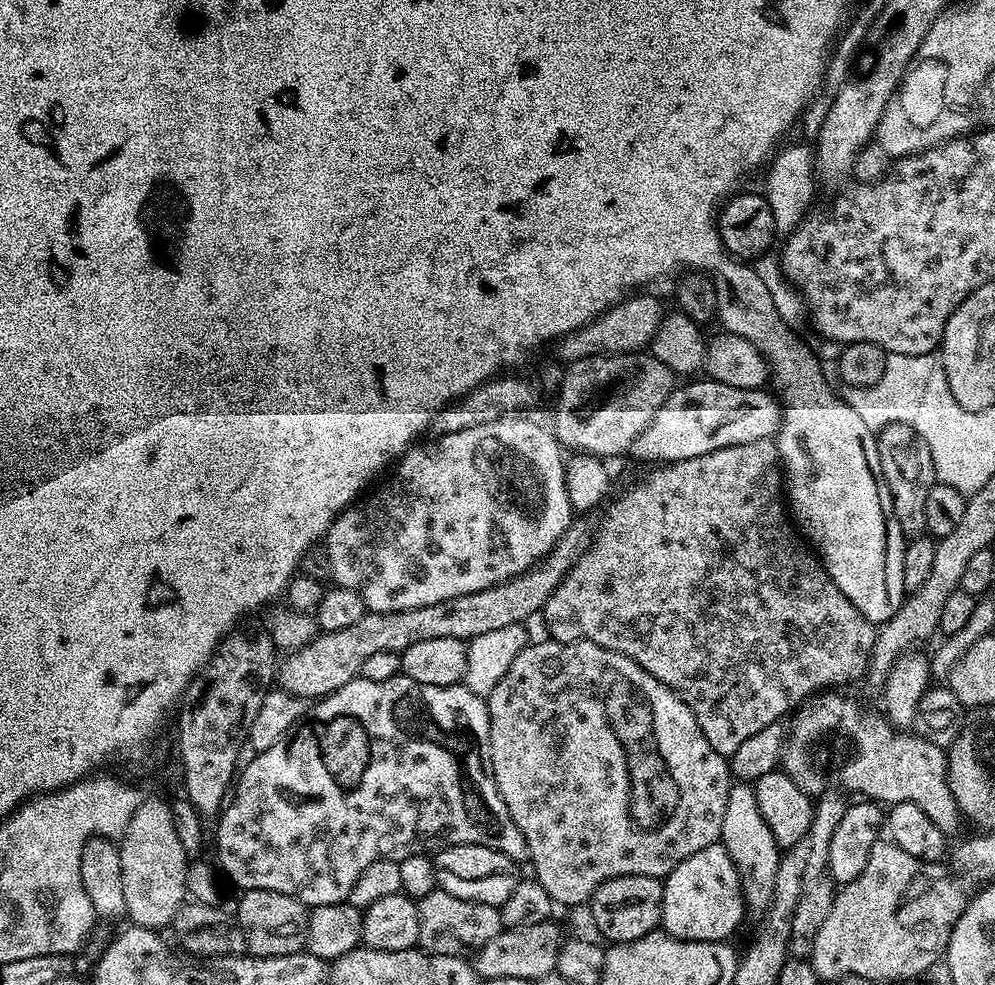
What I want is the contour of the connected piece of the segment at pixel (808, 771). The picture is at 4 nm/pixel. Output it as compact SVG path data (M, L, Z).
M828 690L809 699L791 717L792 724L784 742L784 752L780 756L783 772L813 798L819 798L833 788L845 793L860 792L856 794L884 806L913 804L926 814L926 818L930 818L930 822L934 822L934 826L938 826L938 830L945 834L958 831L962 817L958 802L954 802L954 794L950 790L945 749L934 746L934 742L911 731L893 728L887 715L875 716L872 712L864 712L858 701L848 696L840 697L836 692L839 691Z

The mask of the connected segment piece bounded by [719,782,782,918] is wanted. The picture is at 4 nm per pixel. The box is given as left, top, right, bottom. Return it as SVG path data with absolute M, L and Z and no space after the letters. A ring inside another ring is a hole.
M736 782L729 787L719 843L723 844L726 854L730 854L738 870L745 909L751 915L753 912L756 918L763 917L774 898L774 881L778 879L782 849L774 838L766 818L762 818L762 810L758 810L756 789L751 783Z

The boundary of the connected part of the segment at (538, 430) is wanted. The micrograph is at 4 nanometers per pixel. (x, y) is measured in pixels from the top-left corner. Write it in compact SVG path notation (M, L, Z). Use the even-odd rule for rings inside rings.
M509 414L482 426L437 435L437 440L432 440L429 444L420 442L409 448L391 469L393 480L389 484L382 485L368 501L365 499L363 503L357 502L341 512L340 517L329 526L326 555L331 579L339 587L357 592L363 598L364 607L368 612L401 612L418 606L430 606L434 602L442 602L462 594L474 594L478 590L492 588L503 580L510 580L513 576L521 576L529 568L536 567L560 541L564 531L571 526L574 509L564 481L566 456L563 456L565 453L560 441L549 429L547 432L542 425L535 424L526 417L524 414Z

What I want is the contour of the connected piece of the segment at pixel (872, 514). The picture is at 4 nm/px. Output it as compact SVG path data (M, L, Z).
M760 278L756 280L756 292L760 292L760 300L756 300L760 316L756 320L732 320L731 335L750 341L774 369L770 384L782 405L780 430L774 443L781 461L793 464L786 472L791 519L822 561L834 586L854 602L872 625L885 624L900 609L890 604L888 594L896 592L890 592L886 579L888 534L898 524L888 524L894 518L894 502L882 474L877 433L873 425L858 418L858 410L849 406L843 395L824 381L815 354L788 332L790 324L779 316Z

